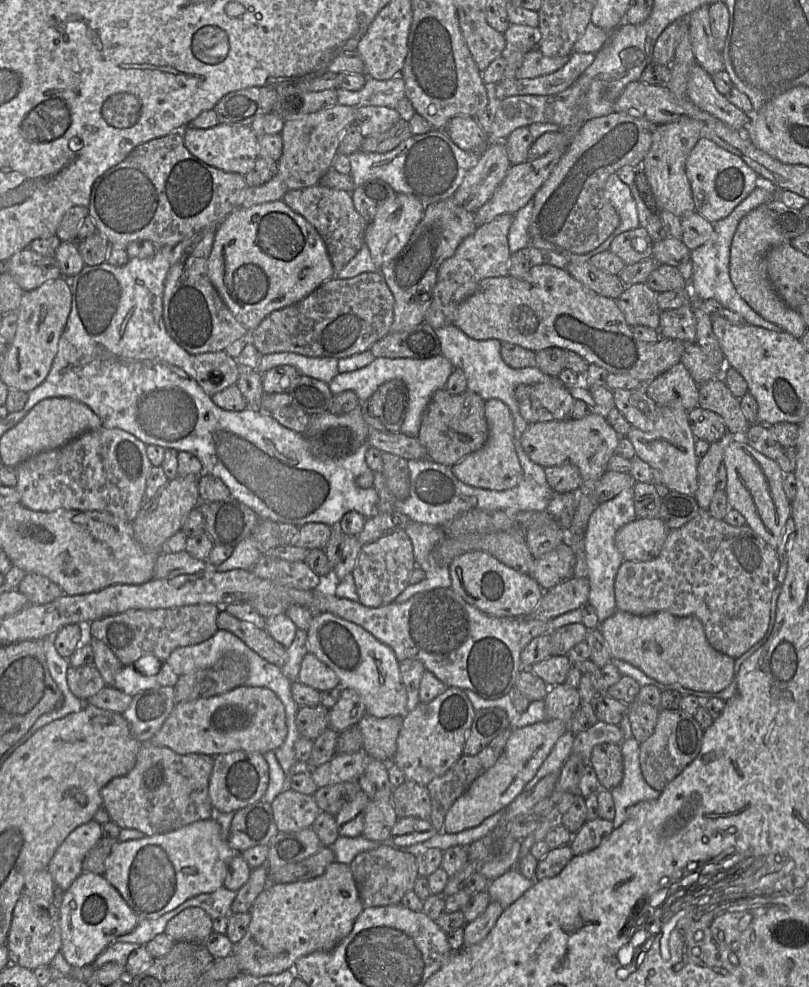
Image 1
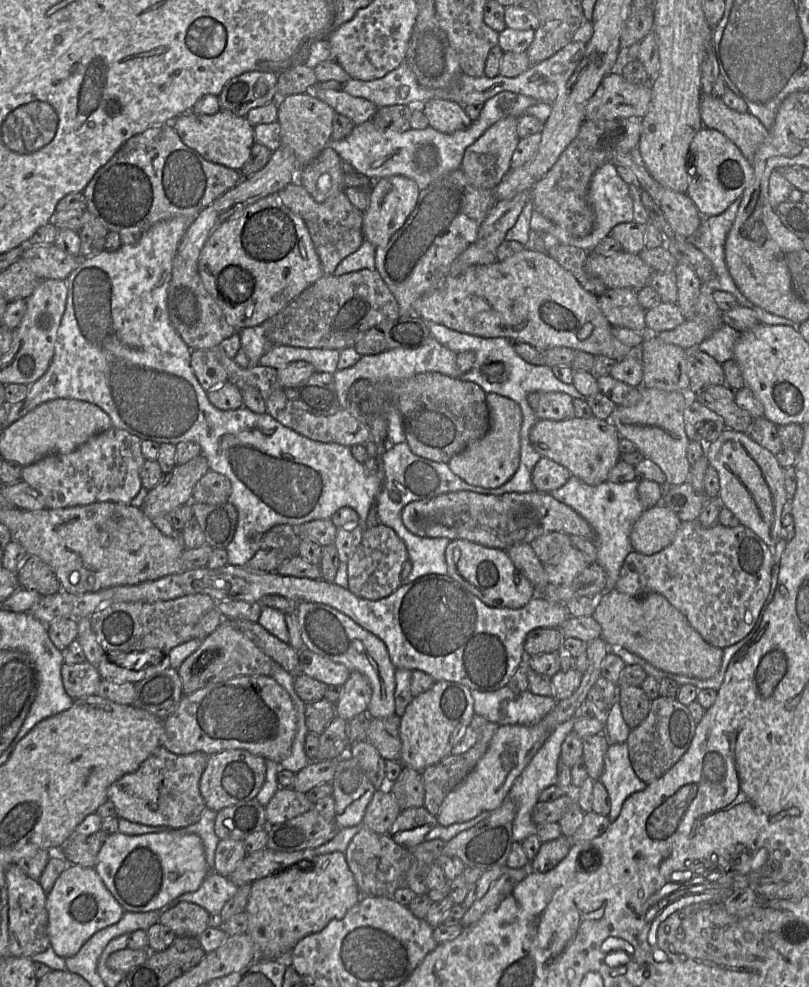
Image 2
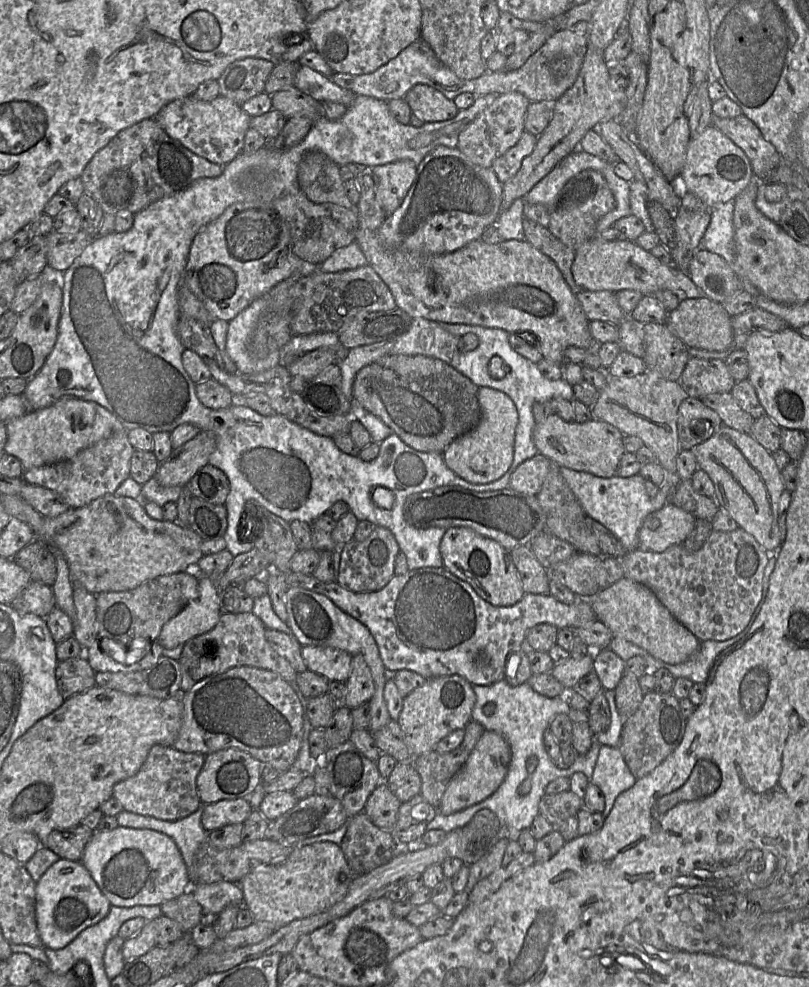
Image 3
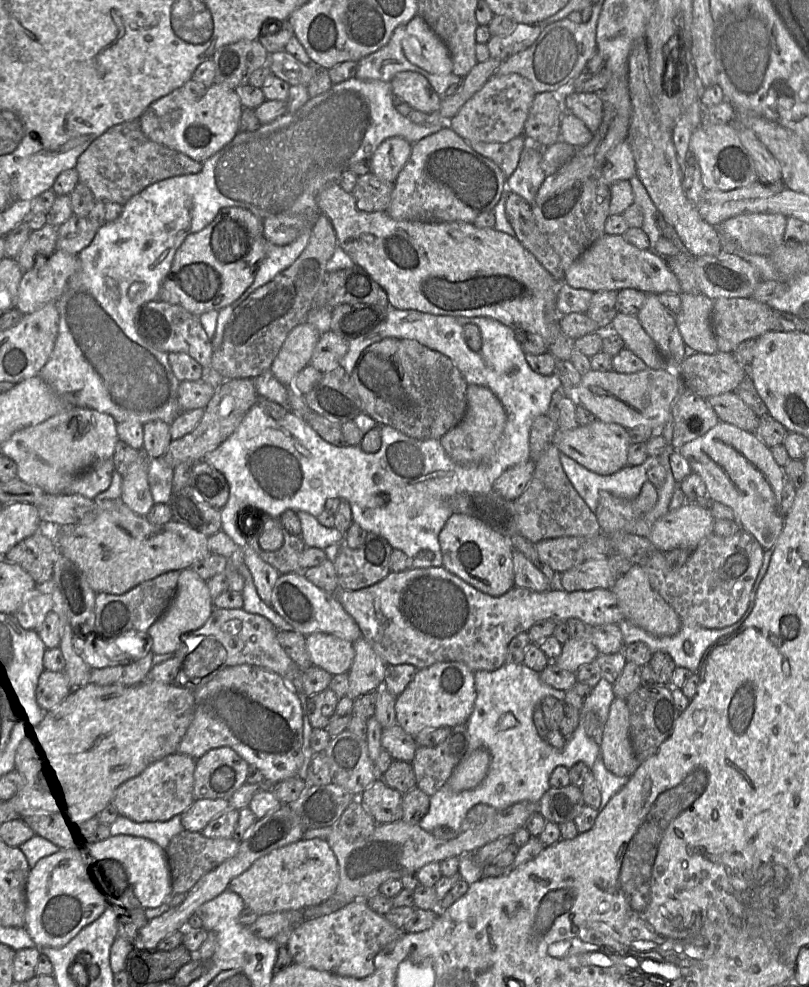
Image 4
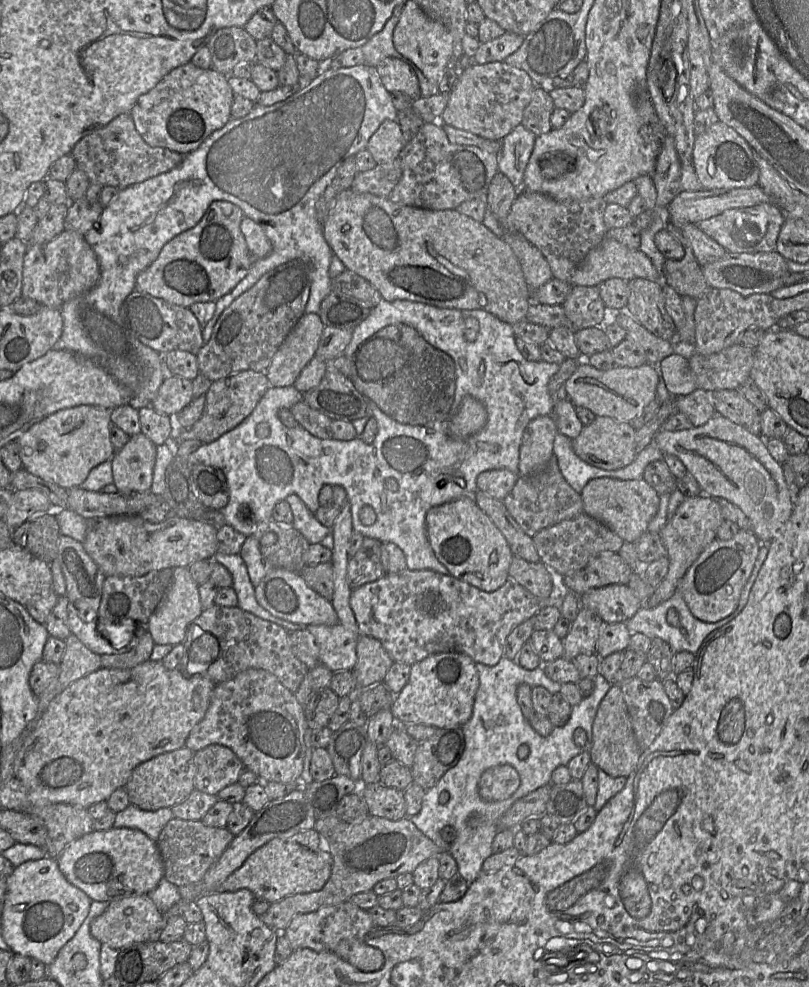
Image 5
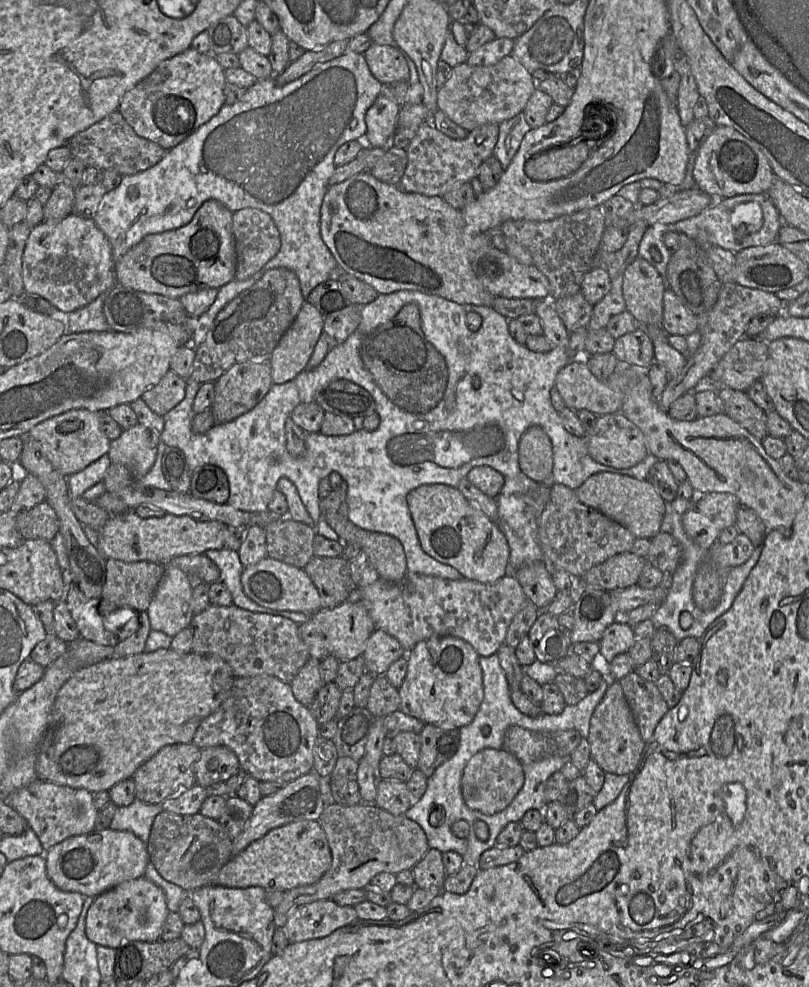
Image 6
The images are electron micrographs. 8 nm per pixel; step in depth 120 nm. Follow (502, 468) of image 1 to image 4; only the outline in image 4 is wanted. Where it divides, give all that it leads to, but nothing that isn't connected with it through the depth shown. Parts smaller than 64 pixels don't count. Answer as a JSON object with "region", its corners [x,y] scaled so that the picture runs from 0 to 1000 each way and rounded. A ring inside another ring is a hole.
{"region":[[[580,389],[577,416],[570,428],[545,444],[545,450],[555,463],[569,470],[587,470],[603,466],[614,454],[627,426],[622,409],[603,392]]]}

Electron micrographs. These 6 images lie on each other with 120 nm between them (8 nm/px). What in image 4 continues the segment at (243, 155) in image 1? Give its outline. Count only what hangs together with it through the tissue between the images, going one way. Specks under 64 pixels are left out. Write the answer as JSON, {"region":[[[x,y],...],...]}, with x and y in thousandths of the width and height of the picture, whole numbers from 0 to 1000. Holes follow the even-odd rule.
{"region":[[[236,80],[188,103],[173,118],[172,124],[183,141],[252,165],[293,137],[299,112],[300,107],[289,90],[271,84],[253,87]]]}

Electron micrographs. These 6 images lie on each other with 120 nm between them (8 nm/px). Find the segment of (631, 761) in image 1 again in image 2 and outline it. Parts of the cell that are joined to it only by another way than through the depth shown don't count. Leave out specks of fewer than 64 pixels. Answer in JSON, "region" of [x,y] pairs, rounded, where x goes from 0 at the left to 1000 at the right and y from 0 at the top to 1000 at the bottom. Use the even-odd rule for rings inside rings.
{"region":[[[774,753],[753,755],[740,791],[748,796],[753,805],[754,823],[750,828],[755,834],[764,829],[771,812],[780,804],[800,797],[781,778]]]}

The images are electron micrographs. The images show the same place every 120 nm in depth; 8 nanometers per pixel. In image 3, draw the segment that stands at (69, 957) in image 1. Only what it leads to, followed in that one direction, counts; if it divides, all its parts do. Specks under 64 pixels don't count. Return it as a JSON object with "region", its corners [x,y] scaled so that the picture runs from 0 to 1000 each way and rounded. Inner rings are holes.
{"region":[[[77,869],[66,874],[44,894],[43,905],[47,944],[53,959],[64,963],[82,959],[104,941],[125,933],[138,917],[100,873]]]}

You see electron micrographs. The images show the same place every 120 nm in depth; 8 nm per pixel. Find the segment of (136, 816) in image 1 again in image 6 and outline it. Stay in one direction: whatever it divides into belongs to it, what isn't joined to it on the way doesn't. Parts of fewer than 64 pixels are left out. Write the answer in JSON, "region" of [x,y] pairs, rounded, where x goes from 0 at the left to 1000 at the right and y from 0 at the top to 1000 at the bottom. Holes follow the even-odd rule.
{"region":[[[239,752],[209,754],[200,757],[183,771],[178,772],[162,787],[167,792],[167,806],[184,815],[200,813],[236,798],[241,793],[241,773],[247,768],[248,759]]]}

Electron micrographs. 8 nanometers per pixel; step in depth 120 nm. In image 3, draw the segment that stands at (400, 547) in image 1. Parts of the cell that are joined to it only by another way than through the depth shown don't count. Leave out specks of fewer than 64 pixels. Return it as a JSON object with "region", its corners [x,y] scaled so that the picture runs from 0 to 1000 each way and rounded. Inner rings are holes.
{"region":[[[465,533],[451,547],[434,547],[424,552],[417,591],[441,601],[468,599],[488,584],[488,566],[493,560],[493,552],[485,539]]]}

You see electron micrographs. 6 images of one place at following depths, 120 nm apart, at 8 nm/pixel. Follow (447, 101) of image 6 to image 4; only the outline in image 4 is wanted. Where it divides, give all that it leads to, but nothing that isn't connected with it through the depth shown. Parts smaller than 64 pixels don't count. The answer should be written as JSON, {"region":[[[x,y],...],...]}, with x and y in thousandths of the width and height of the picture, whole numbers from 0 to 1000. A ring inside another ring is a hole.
{"region":[[[642,75],[609,76],[556,121],[556,129],[575,143],[625,145],[646,137],[661,98],[658,84]]]}

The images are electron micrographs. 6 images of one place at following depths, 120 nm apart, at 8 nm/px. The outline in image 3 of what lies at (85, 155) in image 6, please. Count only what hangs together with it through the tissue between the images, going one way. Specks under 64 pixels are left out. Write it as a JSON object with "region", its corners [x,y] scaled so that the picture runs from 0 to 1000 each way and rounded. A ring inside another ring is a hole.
{"region":[[[178,121],[150,132],[105,168],[99,181],[104,196],[119,204],[127,217],[159,214],[164,218],[187,206],[231,191],[247,180],[266,180],[276,169],[250,160],[211,140],[192,121]]]}

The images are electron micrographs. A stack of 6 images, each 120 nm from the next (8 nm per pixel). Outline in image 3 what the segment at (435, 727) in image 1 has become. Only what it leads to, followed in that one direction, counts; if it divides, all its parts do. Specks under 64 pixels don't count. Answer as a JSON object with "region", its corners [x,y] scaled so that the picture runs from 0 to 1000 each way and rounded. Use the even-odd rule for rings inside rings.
{"region":[[[569,684],[543,685],[528,688],[522,695],[499,706],[498,717],[491,732],[498,742],[501,754],[511,768],[536,761],[544,750],[562,740],[574,739],[583,730],[583,718],[588,711],[583,695]]]}

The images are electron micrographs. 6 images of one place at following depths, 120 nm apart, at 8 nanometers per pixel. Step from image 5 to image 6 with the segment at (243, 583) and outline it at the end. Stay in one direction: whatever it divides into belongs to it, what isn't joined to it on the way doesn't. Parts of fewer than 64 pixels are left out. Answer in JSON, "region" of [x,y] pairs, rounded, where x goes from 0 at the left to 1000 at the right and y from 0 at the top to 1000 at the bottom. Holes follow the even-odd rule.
{"region":[[[283,555],[260,556],[252,562],[268,571],[273,580],[273,588],[287,602],[288,612],[318,621],[351,624],[372,633],[386,626],[387,622],[356,618],[340,618],[318,612],[302,600],[298,590],[303,573],[298,569],[294,558]]]}

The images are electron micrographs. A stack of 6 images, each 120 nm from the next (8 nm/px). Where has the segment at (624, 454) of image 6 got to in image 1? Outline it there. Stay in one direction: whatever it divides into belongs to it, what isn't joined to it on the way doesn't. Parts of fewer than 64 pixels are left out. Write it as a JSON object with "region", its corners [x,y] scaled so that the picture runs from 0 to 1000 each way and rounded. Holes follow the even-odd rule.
{"region":[[[734,416],[718,424],[701,424],[653,430],[644,442],[644,452],[654,464],[671,472],[692,472],[707,470],[718,480],[719,489],[714,494],[716,512],[710,520],[706,531],[701,536],[700,547],[712,558],[721,558],[723,542],[731,521],[739,513],[737,508],[735,492],[750,477],[750,470],[760,460],[766,442],[750,427],[747,419]]]}

